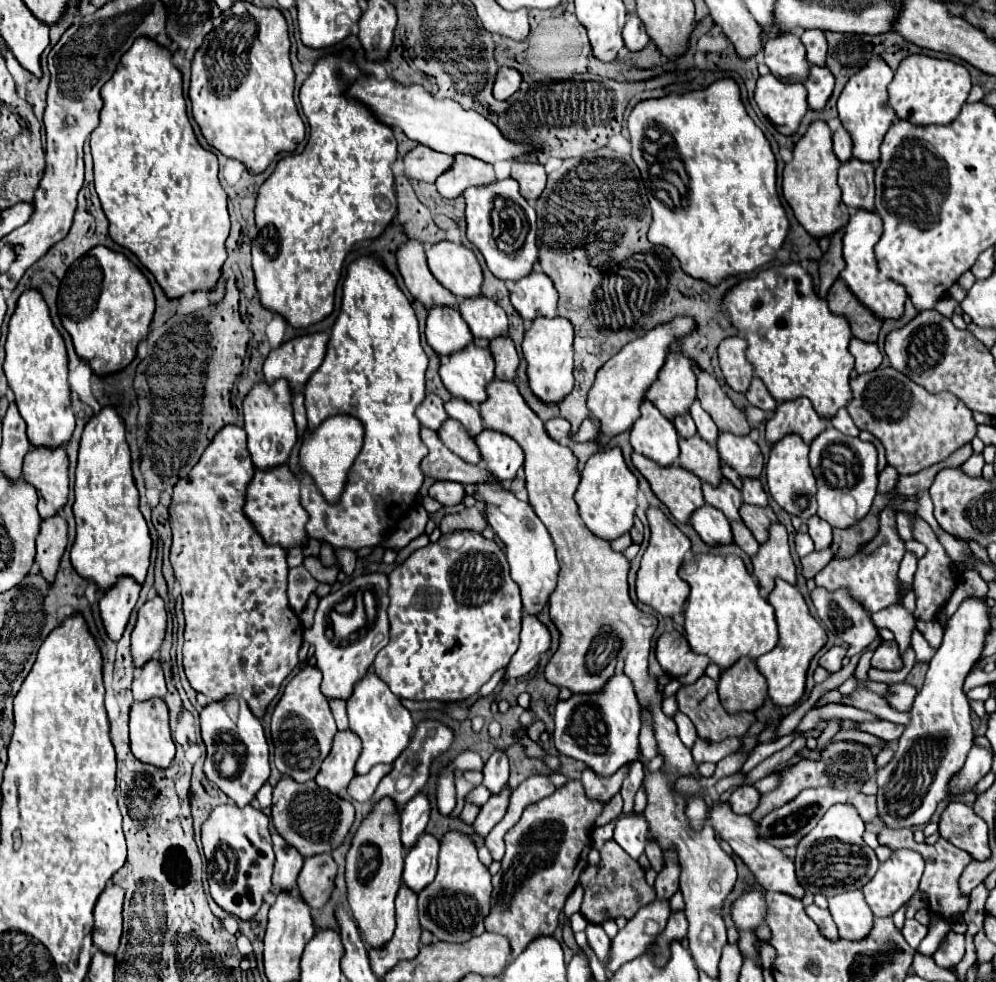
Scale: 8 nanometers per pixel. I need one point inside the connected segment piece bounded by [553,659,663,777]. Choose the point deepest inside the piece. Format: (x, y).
(602, 729)

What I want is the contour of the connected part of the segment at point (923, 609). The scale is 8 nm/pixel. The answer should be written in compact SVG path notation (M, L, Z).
M917 516L914 517L913 537L927 547L925 557L919 559L915 581L913 581L913 591L917 595L917 607L915 607L915 613L913 615L919 621L933 621L933 617L937 617L937 613L945 607L945 603L949 601L949 597L957 589L959 579L955 575L955 565L953 565L951 557L945 553L943 545L939 543L935 531L927 525L927 522Z

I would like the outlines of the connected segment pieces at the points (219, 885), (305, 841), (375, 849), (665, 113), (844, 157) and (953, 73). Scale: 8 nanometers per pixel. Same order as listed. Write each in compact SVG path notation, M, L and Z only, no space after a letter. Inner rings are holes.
M219 805L201 825L201 841L207 857L207 883L213 901L229 915L235 915L241 921L249 921L259 911L263 895L271 889L275 853L267 815L251 805Z
M283 777L273 789L273 825L277 833L289 841L303 857L331 853L347 837L353 825L353 805L341 797L333 797L329 791L319 789L315 781L297 783L291 777Z
M389 797L377 803L377 809L363 819L347 853L347 901L367 947L381 949L389 943L395 929L393 899L401 887L403 843L399 837L399 811Z
M719 79L713 85L709 85L707 89L701 91L691 91L687 95L669 95L663 99L649 99L649 101L641 101L635 105L635 109L629 115L629 133L631 133L631 145L633 145L633 161L641 171L641 179L645 183L647 189L647 197L653 209L653 223L649 229L649 241L653 245L663 245L667 247L681 263L681 269L687 275L693 275L699 281L705 281L709 285L719 285L721 281L725 281L727 277L735 277L741 273L751 273L763 265L767 265L769 261L775 259L777 251L781 249L787 233L789 233L789 219L785 217L785 209L781 207L779 195L777 195L777 163L775 163L775 155L763 135L763 131L751 121L751 117L747 115L741 97L739 97L739 87L733 79Z
M823 121L811 123L807 133L801 137L801 141L793 149L793 161L787 163L787 169L783 171L783 197L789 201L797 221L815 239L831 237L833 233L843 229L843 221L835 219L835 209L841 205L837 169L841 167L839 161L845 163L851 159L851 137L845 131L845 127L841 127L833 135L832 140L833 149L831 149L831 131L829 131L827 123L823 123Z
M911 55L901 61L889 85L889 105L895 115L913 125L949 125L961 111L971 91L971 77L959 63L933 59L927 55Z

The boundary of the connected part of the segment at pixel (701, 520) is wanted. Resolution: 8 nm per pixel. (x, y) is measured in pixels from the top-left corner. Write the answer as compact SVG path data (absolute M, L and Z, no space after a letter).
M711 505L699 507L691 515L689 523L707 545L729 545L733 541L729 519Z

